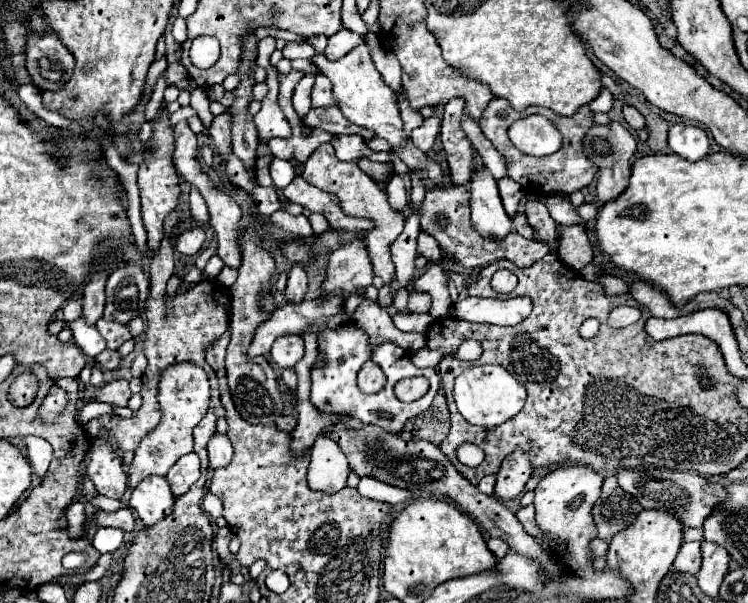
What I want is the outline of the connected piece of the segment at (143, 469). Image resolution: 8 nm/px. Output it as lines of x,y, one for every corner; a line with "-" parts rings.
178,363
164,369
160,377
158,401
162,407
162,421
142,439
142,443
134,451
134,461
130,465
130,489
136,489
148,475
166,475
168,469
184,453
192,451
192,429
206,415
210,401
210,387
204,369
192,363

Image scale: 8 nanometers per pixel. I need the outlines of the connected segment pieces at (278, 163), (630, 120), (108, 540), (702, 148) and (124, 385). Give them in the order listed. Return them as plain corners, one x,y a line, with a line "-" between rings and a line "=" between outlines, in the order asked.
274,159
272,165
270,165
270,175
272,175
272,181
278,189
282,189
284,185
288,185
292,179
294,179
294,169
288,161
284,159
=
630,105
624,107
624,119
626,119
626,123
628,123
632,129
644,129
644,127
646,127
644,115
642,115
638,109
630,107
=
98,529
96,531
96,539
94,539
94,547
100,551
100,553
110,553
110,551
116,551
120,547
124,539
124,531
122,529
=
676,123
668,131
668,147
688,161
698,161
710,153
710,139
702,127
=
118,379
118,381
112,381
112,383
106,383
104,387
100,387
94,395
96,401
106,401
106,403
112,403
112,405
120,405
120,407
126,407
128,401
131,398
131,390
128,389
128,381
126,379

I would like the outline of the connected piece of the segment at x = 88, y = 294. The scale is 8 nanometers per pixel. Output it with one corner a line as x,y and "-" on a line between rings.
96,273
90,277
90,281
84,287
84,321
88,325
94,325
104,311
104,283
106,273

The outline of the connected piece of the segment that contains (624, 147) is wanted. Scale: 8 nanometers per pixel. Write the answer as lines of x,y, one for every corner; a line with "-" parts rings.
612,121
608,125
590,127
582,141
584,141
582,149
584,149
586,157
590,157
590,161
594,161
594,165
600,167
598,183
596,183
598,201
606,203
606,201
616,199
628,187
630,167
632,167
632,159
634,159
634,151
636,151
636,139
618,121

